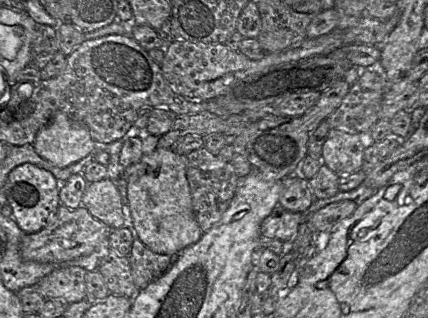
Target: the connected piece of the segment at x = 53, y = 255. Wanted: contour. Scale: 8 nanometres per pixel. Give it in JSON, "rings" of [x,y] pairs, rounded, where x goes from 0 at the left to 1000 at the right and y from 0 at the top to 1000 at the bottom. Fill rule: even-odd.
{"rings":[[[140,642],[126,692],[112,711],[84,733],[56,739],[47,767],[47,799],[61,821],[91,827],[171,818],[213,799],[238,758],[252,752],[264,720],[220,686],[194,645],[164,657]]]}

